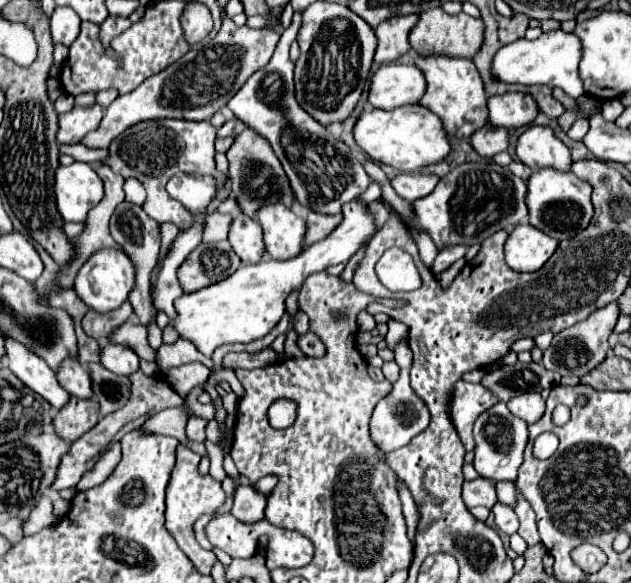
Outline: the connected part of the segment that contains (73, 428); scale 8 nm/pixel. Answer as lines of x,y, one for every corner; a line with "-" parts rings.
71,397
69,403
53,417
53,427
61,439
73,443
91,427
95,427
99,417
99,403
95,399

